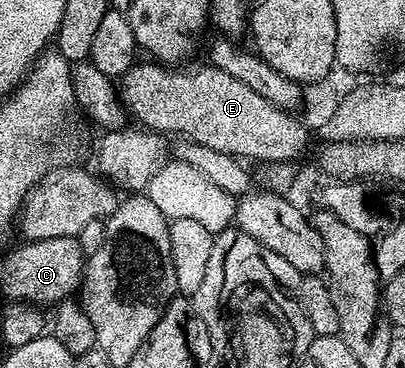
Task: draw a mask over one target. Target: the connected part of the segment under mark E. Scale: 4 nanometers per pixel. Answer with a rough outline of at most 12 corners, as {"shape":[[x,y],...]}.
{"shape":[[137,62],[136,125],[295,162],[307,128],[214,66]]}

